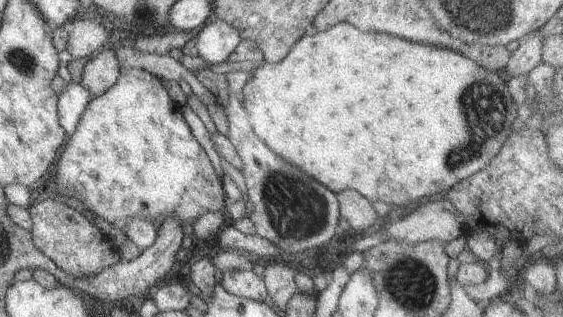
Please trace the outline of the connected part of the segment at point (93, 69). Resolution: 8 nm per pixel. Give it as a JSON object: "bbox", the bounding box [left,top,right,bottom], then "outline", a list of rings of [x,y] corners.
{"bbox":[80,48,121,97],"outline":[[[102,48],[97,56],[87,60],[80,83],[98,97],[114,86],[119,78],[121,66],[113,48]]]}

